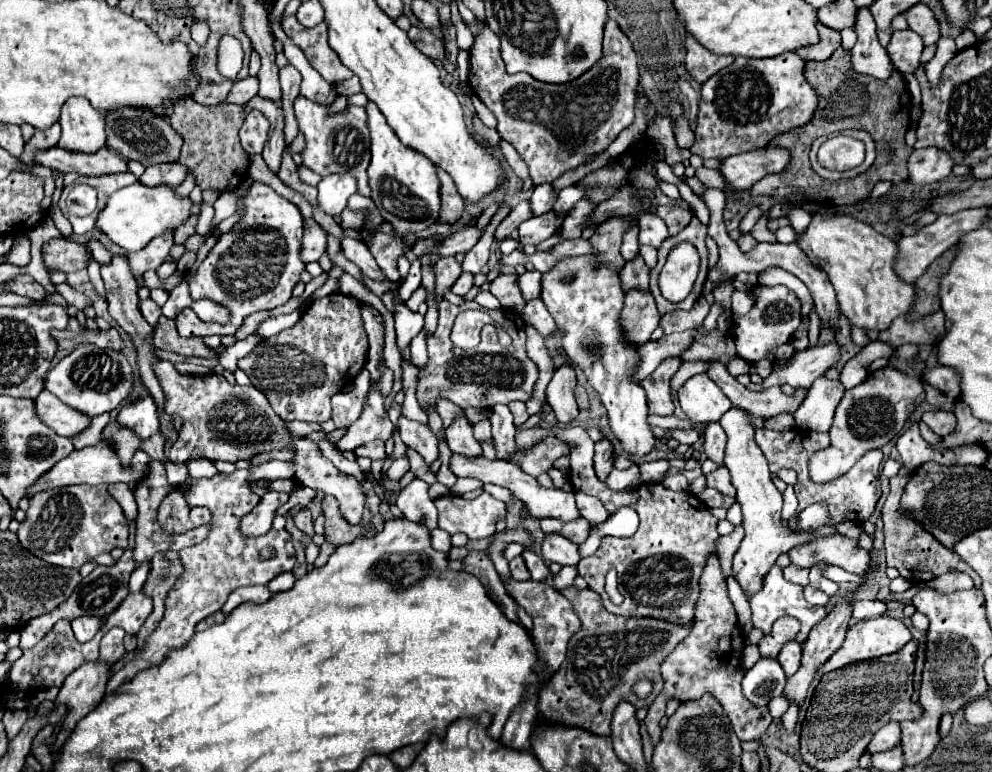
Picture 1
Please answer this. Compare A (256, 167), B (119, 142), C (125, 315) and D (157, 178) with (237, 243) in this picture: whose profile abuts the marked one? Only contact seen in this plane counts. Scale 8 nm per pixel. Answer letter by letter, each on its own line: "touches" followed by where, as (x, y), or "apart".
A: touches (282, 196)
B: apart
C: apart
D: apart

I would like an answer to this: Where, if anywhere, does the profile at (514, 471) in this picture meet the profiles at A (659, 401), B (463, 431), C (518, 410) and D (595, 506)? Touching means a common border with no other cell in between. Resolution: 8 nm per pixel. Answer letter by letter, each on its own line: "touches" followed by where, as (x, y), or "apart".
A: apart
B: touches (466, 457)
C: apart
D: touches (577, 505)

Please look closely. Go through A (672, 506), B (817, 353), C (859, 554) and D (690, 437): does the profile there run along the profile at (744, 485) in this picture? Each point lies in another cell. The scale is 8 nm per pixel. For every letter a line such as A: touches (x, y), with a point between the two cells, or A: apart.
A: apart
B: apart
C: touches (812, 541)
D: apart

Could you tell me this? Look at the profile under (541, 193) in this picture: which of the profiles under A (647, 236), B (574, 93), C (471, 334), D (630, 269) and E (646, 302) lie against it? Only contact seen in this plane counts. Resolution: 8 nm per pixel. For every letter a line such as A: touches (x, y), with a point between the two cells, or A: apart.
A: apart
B: touches (543, 183)
C: apart
D: apart
E: apart

